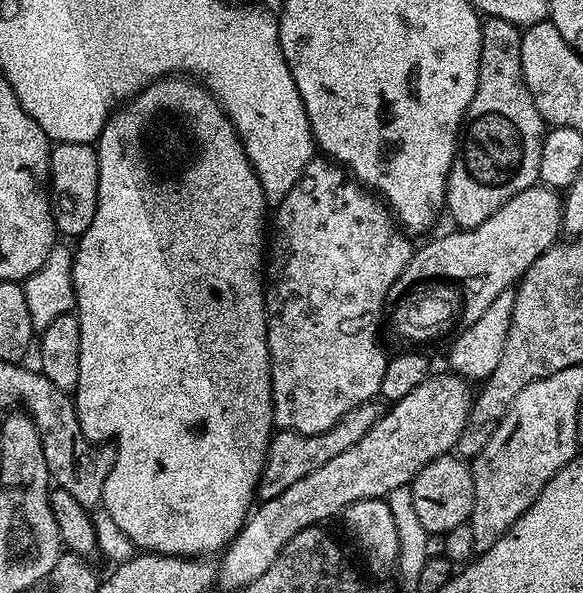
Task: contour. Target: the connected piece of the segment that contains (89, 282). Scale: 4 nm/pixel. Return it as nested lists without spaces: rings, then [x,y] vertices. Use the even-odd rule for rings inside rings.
[[[144,89],[129,105],[124,105],[120,110],[108,117],[100,130],[100,136],[94,142],[96,158],[98,159],[98,199],[94,219],[90,227],[74,245],[72,254],[72,283],[75,293],[74,312],[80,318],[80,366],[78,367],[78,383],[74,390],[74,404],[80,432],[89,443],[96,441],[113,441],[116,444],[116,458],[112,466],[103,474],[104,496],[102,502],[103,512],[114,519],[114,523],[123,530],[133,544],[141,550],[153,553],[171,553],[173,555],[190,555],[194,551],[204,551],[216,548],[225,538],[233,536],[233,533],[243,524],[244,518],[250,513],[250,506],[254,501],[255,486],[259,481],[261,467],[264,465],[264,457],[268,453],[268,442],[274,436],[274,422],[272,420],[272,356],[268,354],[268,311],[266,308],[266,249],[264,253],[264,205],[266,206],[266,194],[260,182],[260,174],[248,158],[248,150],[234,124],[231,116],[222,108],[221,102],[215,96],[208,95],[209,90],[204,89]]]

